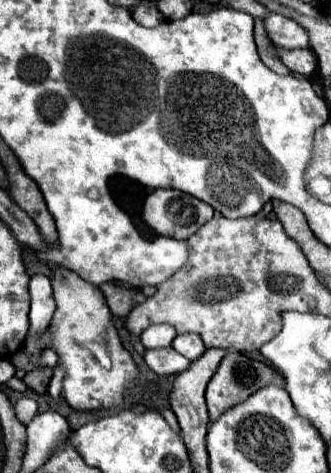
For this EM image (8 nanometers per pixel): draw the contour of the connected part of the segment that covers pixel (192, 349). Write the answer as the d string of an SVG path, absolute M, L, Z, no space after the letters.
M177 335L173 341L173 347L189 361L195 361L205 353L205 345L201 343L199 335Z

